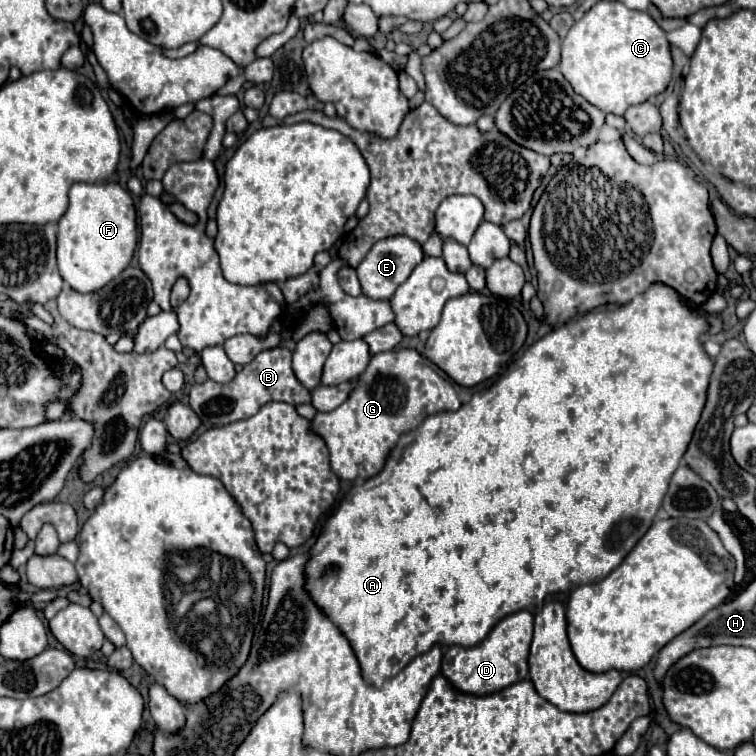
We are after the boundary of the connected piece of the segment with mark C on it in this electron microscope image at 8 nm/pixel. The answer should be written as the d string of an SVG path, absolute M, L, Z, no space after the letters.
M599 1L599 5L593 5L583 15L583 19L575 21L567 37L563 39L559 71L571 83L575 93L585 97L591 105L595 105L603 113L623 115L631 105L639 105L649 97L659 95L667 89L671 81L673 61L671 61L671 51L669 51L665 31L653 21L653 17L641 11L627 9L619 1Z

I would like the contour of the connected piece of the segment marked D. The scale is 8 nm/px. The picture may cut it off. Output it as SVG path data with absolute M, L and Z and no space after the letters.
M517 611L501 619L491 633L475 647L449 647L441 661L441 675L445 675L451 685L461 693L471 693L477 697L497 693L513 683L529 677L527 657L533 637L533 615L529 611Z

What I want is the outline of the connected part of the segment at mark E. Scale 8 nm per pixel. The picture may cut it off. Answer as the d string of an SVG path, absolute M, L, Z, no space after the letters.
M397 235L397 237L387 237L377 241L367 253L367 257L361 261L361 265L357 267L363 293L371 299L391 299L395 289L411 275L415 265L419 265L421 261L423 261L423 249L417 241L409 237Z

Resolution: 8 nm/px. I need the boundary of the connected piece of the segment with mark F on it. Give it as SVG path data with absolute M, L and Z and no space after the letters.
M75 183L69 191L69 209L59 219L57 231L61 277L79 293L99 291L131 263L135 247L137 221L129 191L117 183Z

